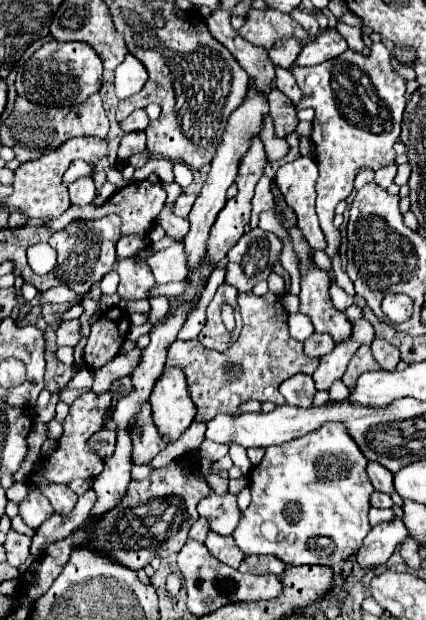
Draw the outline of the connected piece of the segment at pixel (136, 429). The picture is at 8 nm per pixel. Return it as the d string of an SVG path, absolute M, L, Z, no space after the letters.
M143 403L139 413L133 417L131 425L131 443L133 443L133 461L137 465L149 463L161 449L167 447L167 441L157 431L153 419L151 419L151 405Z

